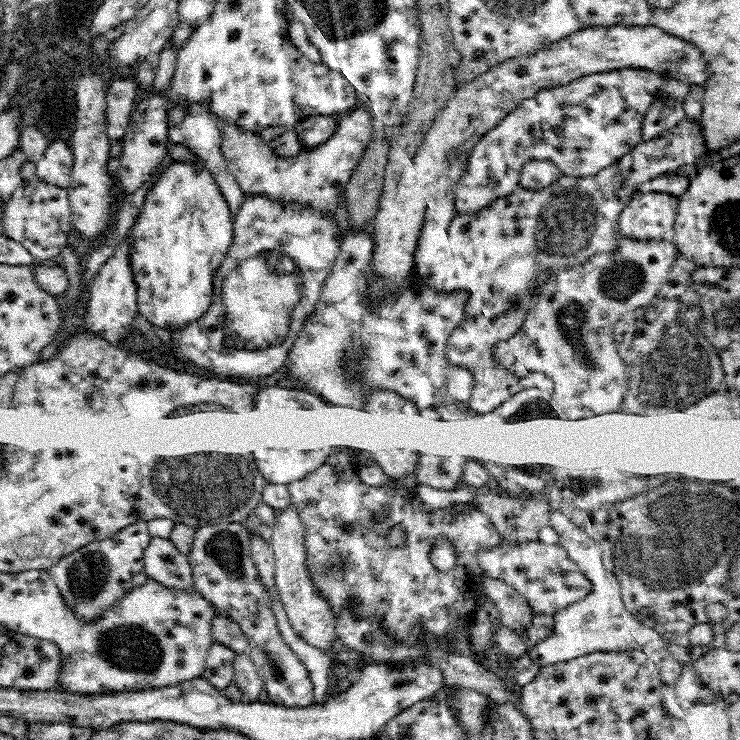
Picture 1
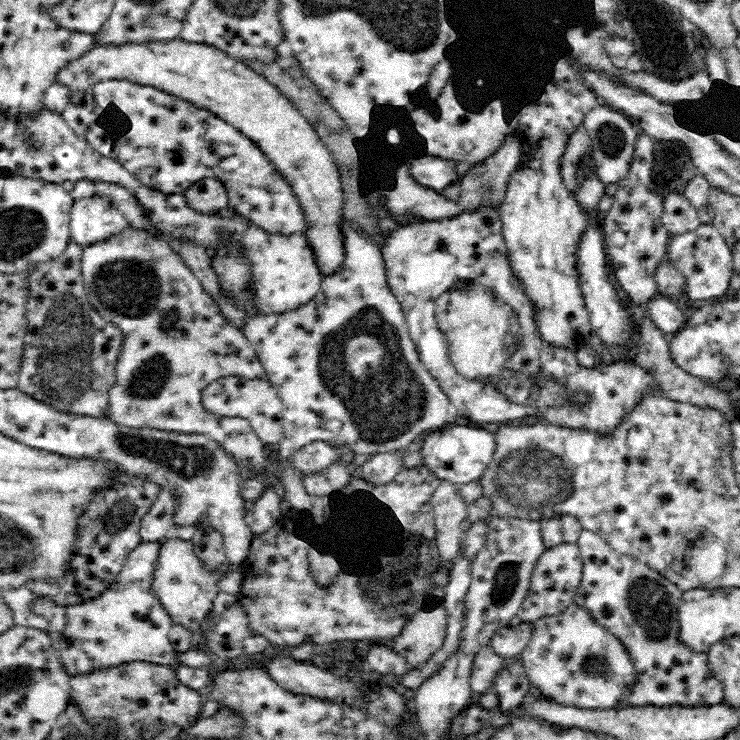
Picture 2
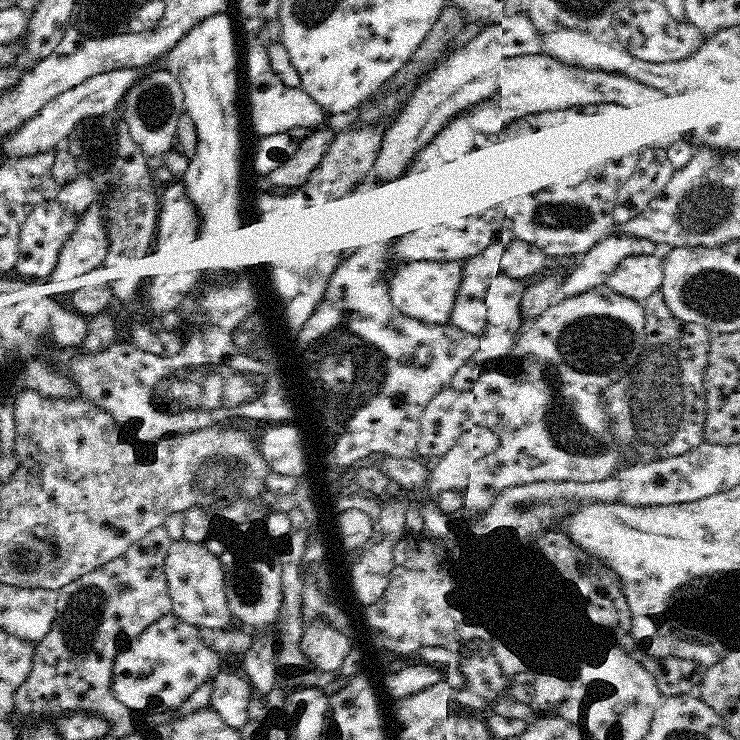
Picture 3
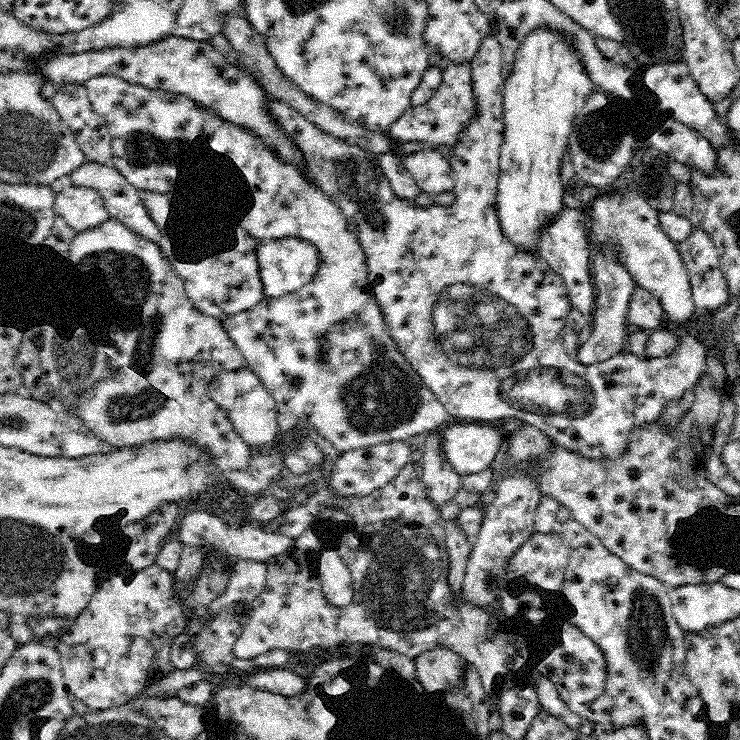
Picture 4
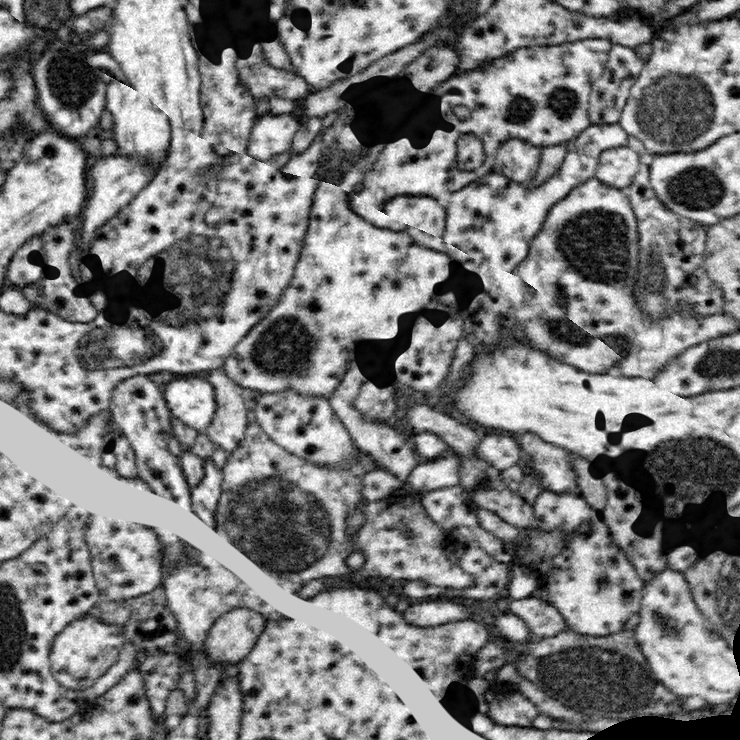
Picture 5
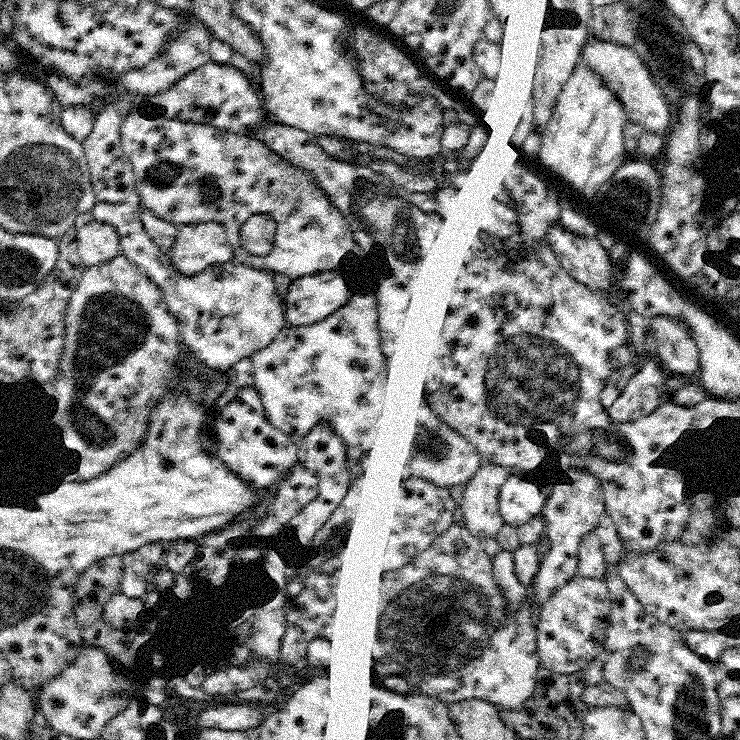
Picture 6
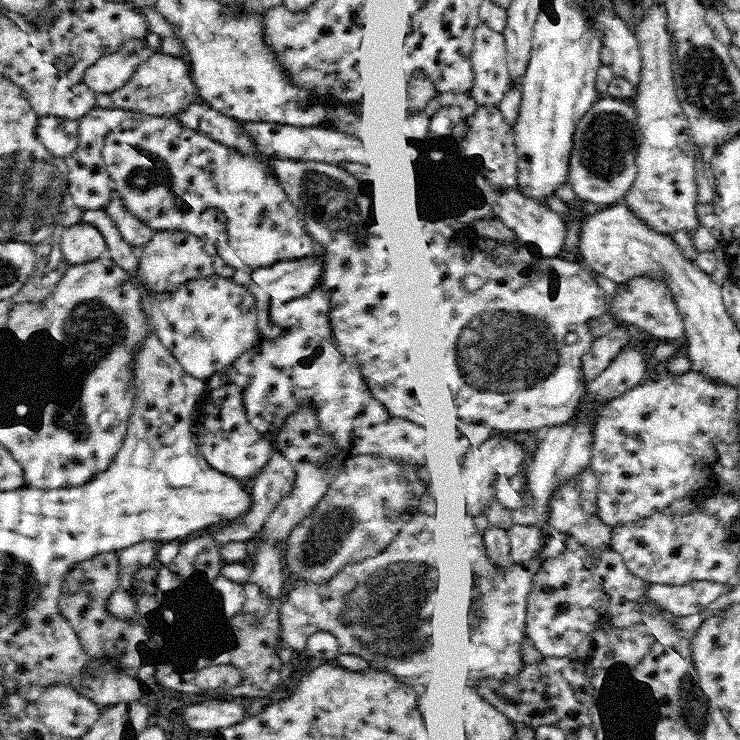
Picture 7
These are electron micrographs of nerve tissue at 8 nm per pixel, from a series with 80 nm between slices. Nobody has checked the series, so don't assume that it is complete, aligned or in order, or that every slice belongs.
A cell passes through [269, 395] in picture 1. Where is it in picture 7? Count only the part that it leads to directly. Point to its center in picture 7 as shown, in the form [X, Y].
[499, 459]

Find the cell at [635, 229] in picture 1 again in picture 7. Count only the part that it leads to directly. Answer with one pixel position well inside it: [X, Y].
[80, 244]

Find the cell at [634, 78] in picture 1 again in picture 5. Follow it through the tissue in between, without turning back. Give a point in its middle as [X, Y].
[348, 284]

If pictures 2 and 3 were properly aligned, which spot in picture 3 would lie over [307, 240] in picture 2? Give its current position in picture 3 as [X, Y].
[412, 259]

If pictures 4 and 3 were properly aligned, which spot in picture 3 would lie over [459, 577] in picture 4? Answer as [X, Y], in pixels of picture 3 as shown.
[282, 583]

